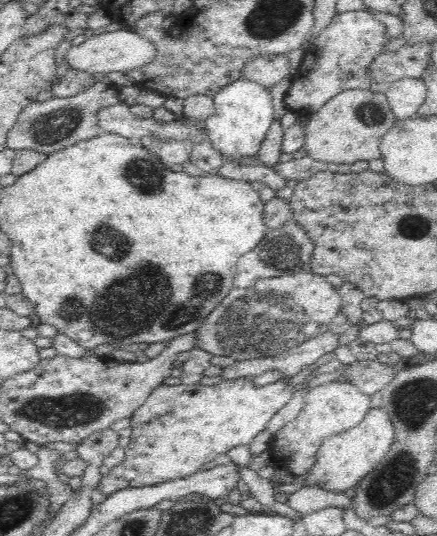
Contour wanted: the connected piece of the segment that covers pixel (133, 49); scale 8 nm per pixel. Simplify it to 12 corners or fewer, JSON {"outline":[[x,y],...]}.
{"outline":[[134,29],[95,33],[65,55],[70,69],[130,73],[156,49]]}

